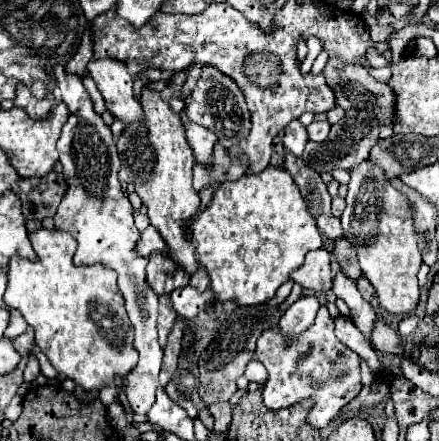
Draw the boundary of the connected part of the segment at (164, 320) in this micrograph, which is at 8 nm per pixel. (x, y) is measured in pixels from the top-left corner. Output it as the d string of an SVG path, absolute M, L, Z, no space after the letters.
M162 295L160 297L160 315L158 315L158 333L160 333L160 345L166 345L166 337L170 333L170 329L174 327L176 321L176 313L170 305L170 295Z

